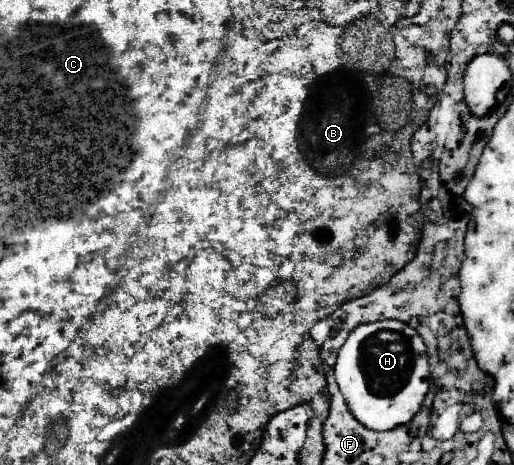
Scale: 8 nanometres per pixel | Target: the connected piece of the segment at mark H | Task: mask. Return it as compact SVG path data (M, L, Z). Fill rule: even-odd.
M380 320L356 326L338 352L334 366L336 382L354 418L370 430L390 430L408 424L420 410L428 392L428 358L416 354L412 342L422 338L400 320Z

